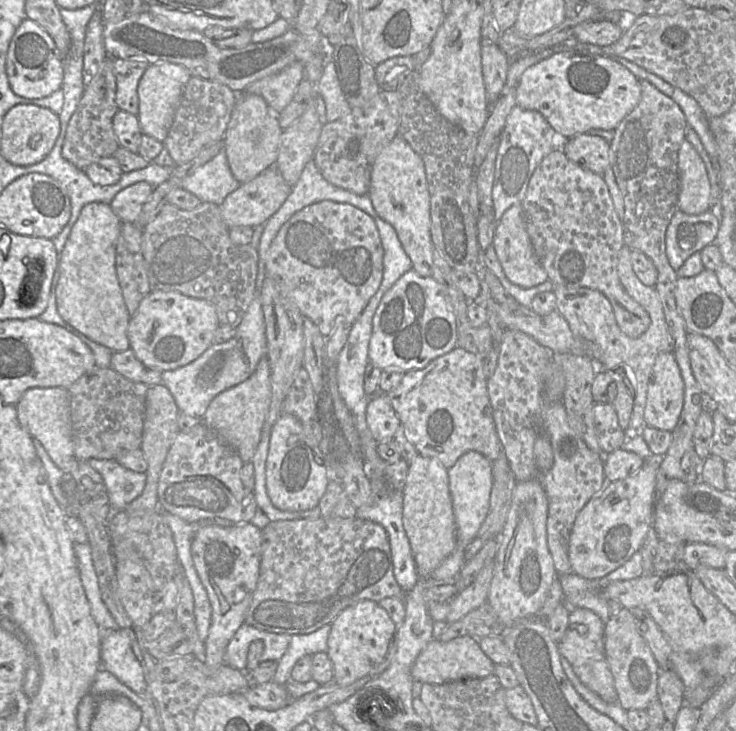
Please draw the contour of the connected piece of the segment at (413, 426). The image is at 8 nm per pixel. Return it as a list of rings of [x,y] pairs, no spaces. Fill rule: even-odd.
[[[455,347],[452,351],[432,360],[426,367],[405,372],[400,384],[387,396],[398,415],[409,441],[422,456],[437,458],[450,469],[464,453],[477,451],[491,462],[503,452],[493,419],[493,411],[487,389],[483,358]]]

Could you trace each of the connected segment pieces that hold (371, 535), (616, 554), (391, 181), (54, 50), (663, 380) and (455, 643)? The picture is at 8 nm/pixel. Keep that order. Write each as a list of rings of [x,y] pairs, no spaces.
[[[358,517],[275,521],[262,530],[260,575],[245,623],[272,633],[309,634],[332,624],[344,609],[359,601],[378,603],[387,597],[404,599],[405,592],[394,577],[389,538],[383,526]]]
[[[652,456],[633,476],[607,482],[578,513],[573,524],[568,557],[574,574],[600,579],[613,572],[639,551],[652,527],[657,497],[657,474],[662,456]]]
[[[396,135],[375,158],[368,197],[378,215],[395,229],[413,269],[422,277],[432,277],[434,245],[430,233],[430,196],[425,166],[422,158],[400,135]]]
[[[25,18],[10,42],[6,69],[13,92],[27,99],[40,99],[62,88],[63,55],[49,33],[35,21]]]
[[[673,352],[658,354],[653,365],[644,409],[645,426],[672,432],[684,405],[684,381]]]
[[[467,635],[447,642],[432,638],[416,658],[411,668],[412,677],[421,683],[443,684],[463,678],[485,678],[494,674],[495,664],[482,651],[478,640]]]

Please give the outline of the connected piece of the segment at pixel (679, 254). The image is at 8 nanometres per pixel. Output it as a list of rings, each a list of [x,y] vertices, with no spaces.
[[[716,208],[699,215],[690,215],[677,210],[666,230],[666,254],[672,268],[677,272],[684,262],[695,252],[715,242],[720,227],[720,217]]]

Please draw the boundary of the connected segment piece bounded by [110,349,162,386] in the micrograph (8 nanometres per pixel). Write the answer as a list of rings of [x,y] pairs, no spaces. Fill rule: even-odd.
[[[131,349],[113,351],[110,366],[125,378],[148,386],[161,383],[162,372],[143,364]]]

